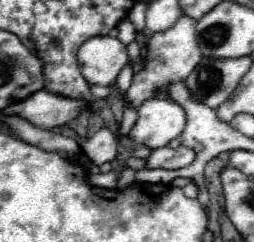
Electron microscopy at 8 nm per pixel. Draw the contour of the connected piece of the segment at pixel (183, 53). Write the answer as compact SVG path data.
M182 16L172 28L150 36L146 64L140 72L134 74L130 88L122 96L124 104L128 108L138 108L148 98L168 98L168 82L186 80L188 74L198 66L198 62L200 62L200 48L196 42L196 22L188 16Z

